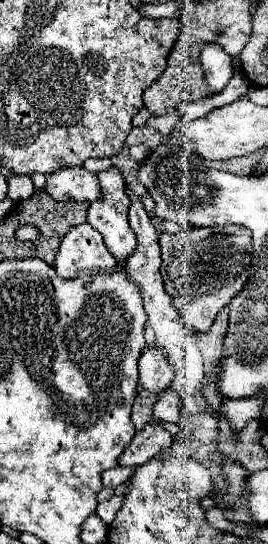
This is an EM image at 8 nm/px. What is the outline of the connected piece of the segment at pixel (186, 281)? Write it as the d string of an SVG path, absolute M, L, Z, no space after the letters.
M213 226L213 228L191 228L177 234L159 234L161 246L161 276L165 282L167 294L173 298L175 308L179 310L185 324L193 326L199 332L207 332L217 316L217 312L231 302L243 288L251 270L251 232L245 226Z

